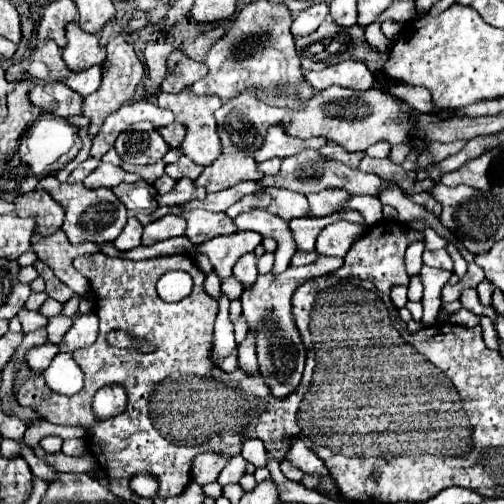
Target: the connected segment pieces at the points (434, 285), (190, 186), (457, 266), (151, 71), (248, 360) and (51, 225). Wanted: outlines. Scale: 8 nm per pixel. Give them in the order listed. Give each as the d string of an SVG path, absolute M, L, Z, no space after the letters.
M422 266L420 278L422 278L422 284L424 284L424 298L422 298L422 304L424 304L422 324L424 324L424 326L436 324L440 290L442 290L442 286L448 282L450 276L452 276L452 272L448 272L448 270L438 270L438 268Z
M180 178L174 186L172 192L168 194L158 194L158 204L164 204L164 206L172 206L172 204L186 204L190 200L204 200L206 198L206 192L204 188L196 186L190 178Z
M448 244L446 250L448 250L448 254L450 254L452 260L454 260L454 274L456 274L456 276L464 276L467 272L468 266L466 260L460 256L460 252L456 250L454 244Z
M150 42L144 50L146 54L146 68L148 68L148 94L156 94L160 82L166 76L166 58L174 50L172 44L168 42Z
M248 334L246 340L238 346L238 366L246 374L256 374L258 372L258 362L256 362L256 350L254 350L254 336Z
M36 188L36 192L30 192L28 196L18 196L14 200L14 204L16 204L14 212L18 216L36 218L36 222L38 222L36 230L42 236L48 236L62 226L64 208L60 204L56 204L56 200L52 200L52 196L48 192L44 192L42 188Z

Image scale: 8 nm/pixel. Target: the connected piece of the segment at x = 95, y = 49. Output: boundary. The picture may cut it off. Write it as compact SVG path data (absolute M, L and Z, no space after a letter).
M70 22L66 26L66 38L68 44L62 50L62 58L72 72L82 72L104 62L106 52L98 46L96 34L88 34L76 22Z

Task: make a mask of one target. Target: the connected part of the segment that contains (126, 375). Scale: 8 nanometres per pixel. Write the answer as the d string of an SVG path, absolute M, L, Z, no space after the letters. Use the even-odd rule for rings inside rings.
M96 252L96 254L78 256L74 260L74 268L90 280L92 294L94 294L94 300L98 306L98 318L100 318L98 340L88 348L72 352L74 360L78 362L78 366L84 372L84 388L82 388L82 392L78 392L74 396L62 396L62 394L50 392L50 388L46 388L46 382L42 376L34 376L34 374L30 374L28 366L22 366L18 370L14 384L18 386L22 378L26 378L26 376L30 376L30 378L22 386L18 386L16 400L20 406L36 410L42 418L46 418L52 424L84 428L88 432L88 450L98 460L98 464L106 470L106 476L110 480L132 478L134 474L144 472L144 474L152 474L156 478L156 482L160 484L158 498L178 496L190 484L190 462L192 462L192 456L196 456L198 452L182 452L182 446L188 446L188 444L178 444L176 440L172 440L172 436L168 436L168 432L164 432L164 428L160 428L160 416L168 414L174 408L174 400L168 400L168 396L164 396L164 388L188 388L188 376L190 374L198 376L194 372L198 366L208 368L208 352L212 348L212 326L214 326L214 320L218 314L218 302L204 292L204 278L206 276L198 270L194 258L186 256L186 254L174 254L174 256L162 256L162 258L134 262L134 260L124 260L124 258L110 258L110 256ZM170 270L184 270L194 280L192 294L180 302L174 302L174 304L160 300L160 296L156 294L158 278ZM112 330L122 330L128 336L136 336L138 340L146 340L148 344L154 346L154 350L152 352L140 352L136 348L114 348L106 340L106 336ZM110 384L120 384L126 388L128 404L126 404L126 410L122 414L118 414L114 418L98 420L96 416L92 416L92 396L100 388L110 386ZM156 386L158 386L158 404L152 402L152 392L156 392Z

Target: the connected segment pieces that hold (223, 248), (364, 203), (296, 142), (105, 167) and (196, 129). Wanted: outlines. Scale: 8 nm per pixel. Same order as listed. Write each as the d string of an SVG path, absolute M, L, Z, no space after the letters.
M246 230L246 232L236 232L230 236L208 240L198 246L198 252L206 254L212 260L214 272L224 282L232 274L232 268L238 262L238 258L244 256L246 252L254 252L260 242L262 242L262 236L258 232Z
M352 194L340 208L338 212L342 210L356 210L362 214L366 226L374 226L382 220L382 204L380 204L380 198L378 196L356 196Z
M272 126L268 128L266 132L266 138L264 138L264 144L262 148L258 148L254 152L254 160L256 162L264 162L268 158L286 158L286 156L292 156L296 152L302 152L306 148L320 148L328 144L324 138L308 138L308 140L300 140L300 138L292 138L284 132L284 128L280 126Z
M102 162L86 180L84 180L84 186L86 188L114 188L122 182L138 182L140 176L138 174L128 174L124 172L120 166L114 166L114 164L106 164Z
M182 90L178 94L160 92L158 94L158 106L172 110L176 116L176 122L184 124L186 138L180 144L180 150L184 156L188 156L192 162L196 162L200 166L210 166L218 156L222 156L222 144L220 144L216 120L214 120L214 110L218 110L222 106L222 100L218 96L198 96L190 90Z

